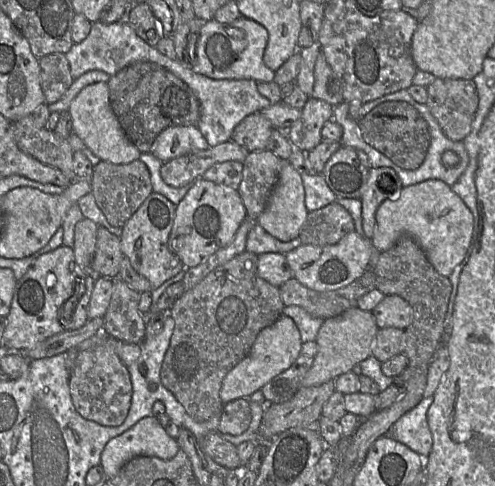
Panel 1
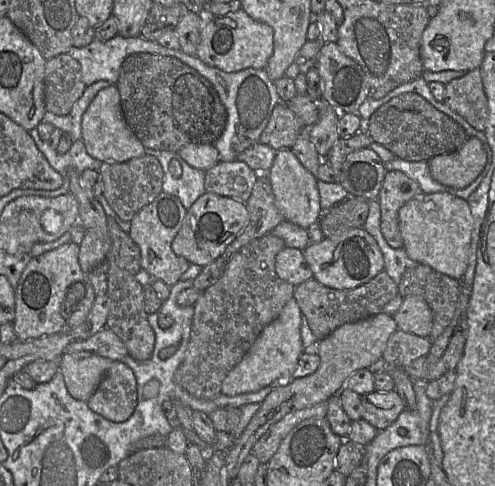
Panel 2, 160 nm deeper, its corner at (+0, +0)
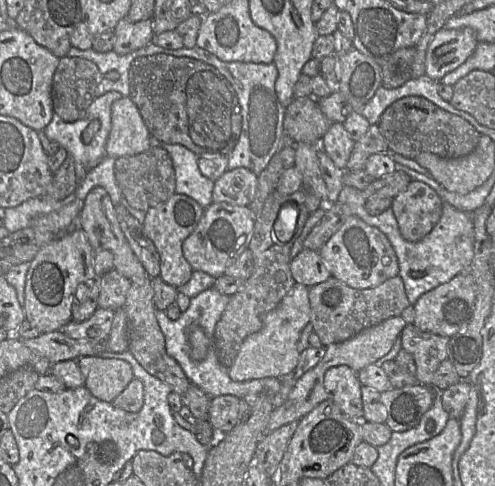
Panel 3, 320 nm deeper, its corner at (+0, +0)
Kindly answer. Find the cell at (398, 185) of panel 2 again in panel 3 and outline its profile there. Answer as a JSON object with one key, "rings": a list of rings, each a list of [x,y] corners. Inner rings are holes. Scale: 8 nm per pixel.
{"rings":[[[413,180],[407,188],[393,198],[391,209],[398,222],[403,238],[410,242],[422,240],[439,222],[443,213],[444,201],[438,193],[424,182]]]}

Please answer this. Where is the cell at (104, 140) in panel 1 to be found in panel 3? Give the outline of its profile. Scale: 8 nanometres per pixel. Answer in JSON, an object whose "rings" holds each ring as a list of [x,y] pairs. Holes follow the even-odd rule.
{"rings":[[[129,97],[112,104],[112,127],[106,143],[106,157],[118,159],[150,149],[150,133],[141,114]]]}

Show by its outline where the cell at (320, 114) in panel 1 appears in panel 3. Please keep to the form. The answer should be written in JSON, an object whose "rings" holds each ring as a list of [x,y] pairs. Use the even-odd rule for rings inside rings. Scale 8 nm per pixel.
{"rings":[[[334,122],[322,137],[321,149],[331,158],[334,164],[342,169],[347,169],[347,163],[353,151],[355,141],[350,137],[344,123]]]}

